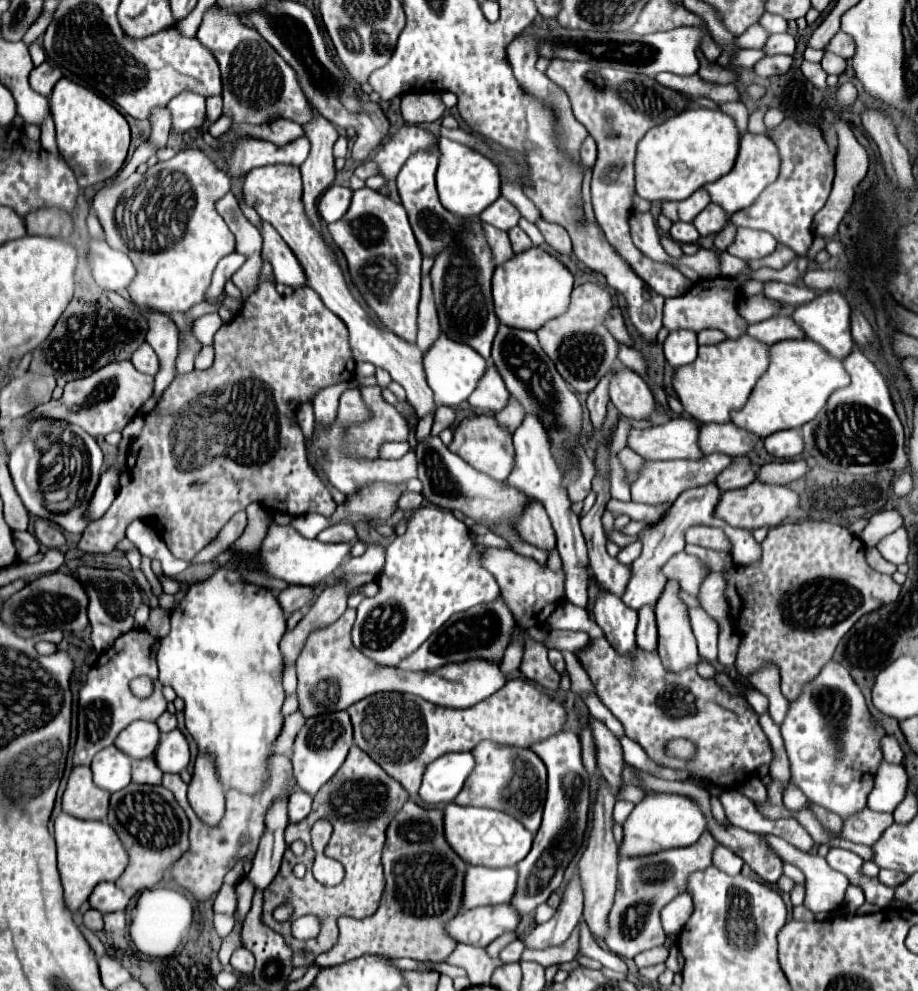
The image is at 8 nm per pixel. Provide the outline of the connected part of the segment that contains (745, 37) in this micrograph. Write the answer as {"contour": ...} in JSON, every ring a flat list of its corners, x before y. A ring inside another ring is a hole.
{"contour":[[754,23,750,29,746,29,746,33,742,33,738,39,736,39,736,45,738,47,762,47,768,39,768,31,760,25,760,23]]}

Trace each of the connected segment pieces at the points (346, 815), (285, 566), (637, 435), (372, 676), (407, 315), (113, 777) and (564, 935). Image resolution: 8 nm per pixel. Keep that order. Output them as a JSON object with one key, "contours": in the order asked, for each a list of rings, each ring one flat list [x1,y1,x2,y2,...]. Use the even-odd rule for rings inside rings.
{"contours":[[[352,745,346,761,342,763,342,769,338,769,338,773,326,785,322,785,322,789,314,795,310,815,304,821,290,823,286,827,286,853,284,853,282,867,278,871,278,875,264,889,262,923,266,923,272,931,280,933,284,937,284,941,290,945,294,967,312,967,314,959,320,953,326,953,334,947,334,943,338,941,336,919,340,915,354,917,354,919,364,919,364,917,370,917,378,909,378,903,380,903,380,897,382,897,382,891,384,891,384,873,382,873,380,855,382,855,382,847,384,847,384,841,386,841,386,827,394,819,398,809,402,809,402,805,406,801,408,801,408,793,402,789,402,785,398,785,398,781,394,781,382,767,378,767,362,749],[318,819,328,819,334,827,332,839,326,845,324,853,328,857,334,857,336,861,340,861,344,865,344,879,334,887,324,887,312,875,314,849,312,849,312,843,310,843,310,827],[296,839,304,841,304,845,306,845,306,851,300,857,296,857,290,851,290,845],[298,861,302,861,306,865,306,875,302,879,296,879,294,873,292,873,292,867],[282,903,292,905,292,909,294,909,292,919,298,919,302,915,318,917,320,919,318,937,314,937,310,941,294,939,292,933,290,933,290,921,292,919,276,921,272,917,274,909],[304,949,308,951,308,955,302,953]],[[270,517,270,525,262,541,262,549,258,549,258,559,262,561,260,571,266,573,268,577,278,577,292,585,318,585,322,579,338,571,338,567,348,557,348,553,350,553,350,543,326,545,316,539,306,539,292,525,286,527,278,525,274,517]],[[674,417,664,425,648,429,630,429,628,447,650,461,702,457,698,447,698,425,684,417]],[[346,609,346,613,336,623,320,631,314,631,304,645,302,655,298,657,298,663,296,663,298,711,306,719,316,717,318,713,348,709,352,703,360,701,362,697,368,697,380,691,412,693,434,705,464,709,490,697,506,683,506,677,502,675,500,667,496,663,482,661,482,659,448,663,434,671,416,671,416,673,400,671,396,667,380,667,352,645,350,631,352,631,354,619,356,619,356,609]],[[364,187,364,189,354,191,350,209,346,211,346,215,340,221,330,223,328,231,334,239,334,243,344,253,344,257,348,261,348,271,350,271,352,283,364,297,366,305,378,315,378,319,386,325,386,329,390,329,394,335,402,337,404,341,414,343,416,333,418,333,416,317,418,317,418,301,420,301,422,253,420,253,420,247,412,233,412,227,408,223,408,215,406,215,404,207,400,203,394,203,392,199,380,195,378,191]],[[114,745,98,751,90,767,92,767,94,783,100,789,106,789,108,793,116,793,130,783,132,759,124,755,120,749,116,749]],[[576,869,562,893,562,903,558,905,554,917,534,927,534,931,524,939,526,947,546,949,552,945,562,945,582,919,582,907,584,907,582,885,578,881,578,869]]]}

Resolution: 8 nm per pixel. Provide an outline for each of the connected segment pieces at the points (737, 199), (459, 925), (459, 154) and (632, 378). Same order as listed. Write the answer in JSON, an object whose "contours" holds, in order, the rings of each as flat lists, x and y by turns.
{"contours":[[[742,133,740,135,740,149,738,149,738,157,734,163,734,169,720,177,714,183,708,183,704,189,710,193,710,199,720,205,728,215,746,209,754,203,754,199,762,193,764,187,768,187,770,183,776,181,780,171,780,155,778,155,778,147,766,137,766,135,754,135,754,133]],[[502,903,458,913,458,917,452,917,446,923,446,933,450,933,456,943,488,947,502,933,514,931,518,923,520,917,516,909,512,909,508,903]],[[440,137,438,147,440,147,440,165,436,171,436,185,442,205,450,213,460,217,480,215,500,195,500,177,496,165,482,153,472,151,470,147,450,141,446,137]],[[618,367,612,377,610,401,622,415,636,421,648,421,656,411,656,401,646,381,626,367]]]}

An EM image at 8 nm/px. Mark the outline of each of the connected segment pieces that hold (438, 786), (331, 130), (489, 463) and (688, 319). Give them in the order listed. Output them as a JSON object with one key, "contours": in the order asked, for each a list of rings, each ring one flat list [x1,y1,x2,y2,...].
{"contours":[[[446,753,438,757,422,775,422,785,418,791,420,799,428,805,452,803,472,769,474,757,470,753]],[[312,105,314,121,310,125,304,125,304,133,310,141,310,155,300,165,302,181,304,181,304,207,308,217,312,219,314,227,320,229,318,213,316,213,316,201,324,193,326,187,332,185,336,169,334,169,334,155,332,145,339,137,339,133,331,123,320,115]],[[478,415,478,417,462,419,454,429,454,439,448,445,448,449,452,453,460,455,474,469,490,473,498,481,504,481,510,475,510,469,514,469,512,435,506,433,506,429,502,429,502,425,498,425,496,417,490,417,490,415]],[[740,273,736,277,716,277,710,279,708,283,694,283,686,295,680,297,670,297,666,299,664,305,664,327,668,331,674,329,692,329,692,331,702,331,702,329,720,329,726,333,726,337,736,339,738,335,746,333,746,321,738,317,738,293,740,285,750,281,748,275]]]}

